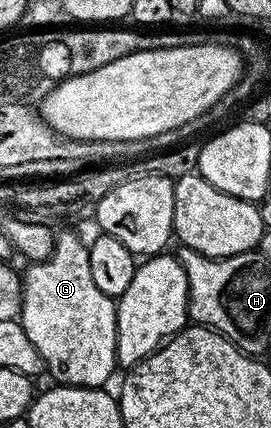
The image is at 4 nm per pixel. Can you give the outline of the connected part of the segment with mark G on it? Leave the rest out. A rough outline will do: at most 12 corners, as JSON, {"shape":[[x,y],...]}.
{"shape":[[55,237],[22,272],[18,319],[47,375],[104,388],[116,300],[88,244]]}

